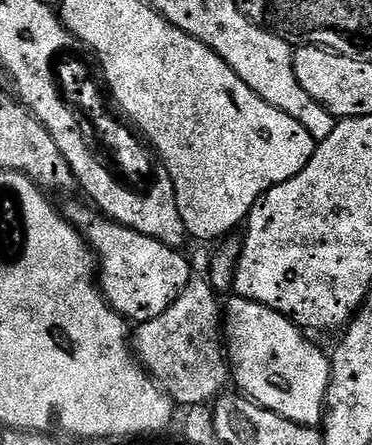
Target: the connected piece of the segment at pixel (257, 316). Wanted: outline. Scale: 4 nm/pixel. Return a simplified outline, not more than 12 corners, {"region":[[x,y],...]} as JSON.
{"region":[[233,296],[236,389],[320,427],[330,355],[279,312]]}

